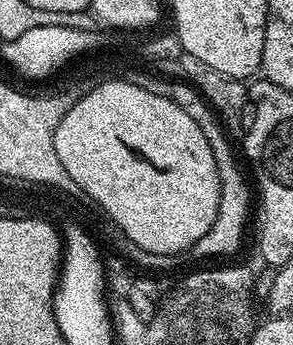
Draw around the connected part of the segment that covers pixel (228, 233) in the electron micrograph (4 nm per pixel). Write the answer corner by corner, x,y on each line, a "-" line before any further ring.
174,78
174,88
172,88
172,97
170,100
176,102
176,106
180,106
180,110
184,110
184,114
189,114
192,122
196,122
196,126
200,126
200,130
204,130
204,138
208,138
208,142
214,151
216,158
216,170
220,174
220,210
216,214
216,222
212,222
212,230
208,230
208,234
204,234
204,238
200,238
200,242
196,242
192,249
192,256
195,261
206,262
211,258
209,256
230,256
233,252
238,252
242,248
242,239
246,236
246,223
251,223
252,208
250,212
250,188
246,185
246,176
238,169
238,160
234,157
234,152
230,149
230,140
226,137
223,121
219,119
213,108
206,103
205,99
200,95
197,88
189,83
183,82
181,79

